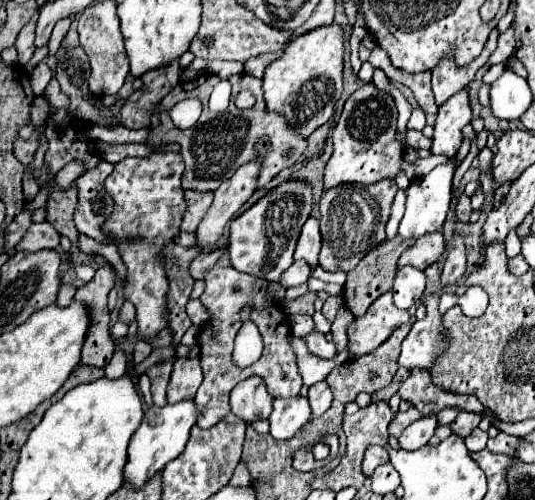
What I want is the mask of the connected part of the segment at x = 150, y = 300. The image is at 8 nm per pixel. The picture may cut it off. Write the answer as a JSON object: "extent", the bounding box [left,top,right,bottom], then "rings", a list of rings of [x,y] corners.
{"extent":[103,151,185,341],"rings":[[[155,151],[143,159],[123,159],[105,181],[105,191],[113,197],[115,207],[103,229],[119,239],[117,249],[127,267],[125,299],[137,309],[139,335],[143,341],[149,341],[167,325],[167,277],[159,251],[173,243],[173,237],[179,233],[177,227],[181,223],[181,213],[185,211],[181,173],[183,157],[179,153]]]}

